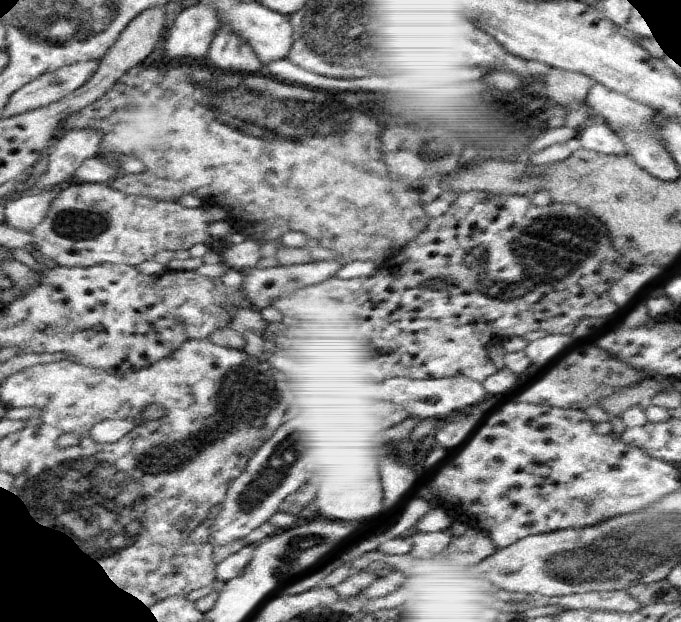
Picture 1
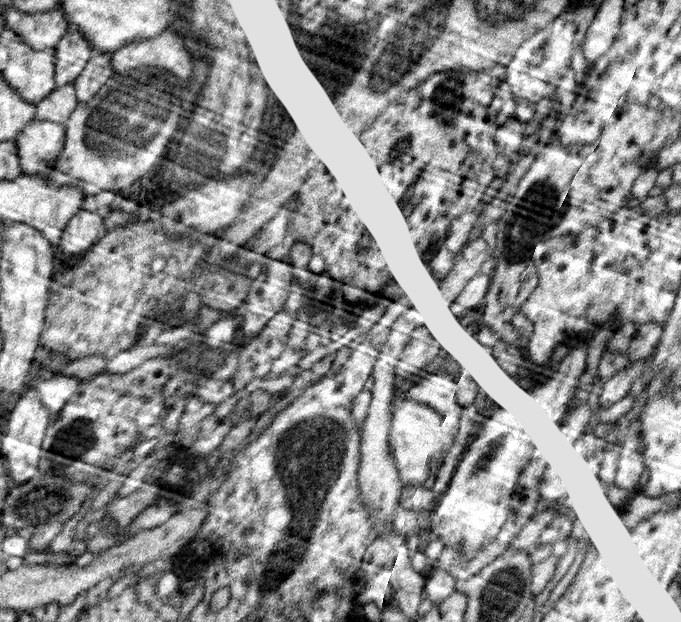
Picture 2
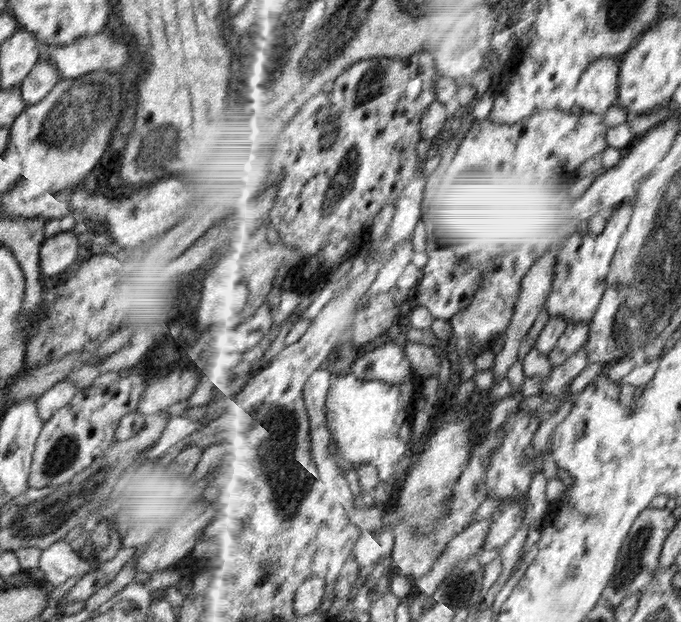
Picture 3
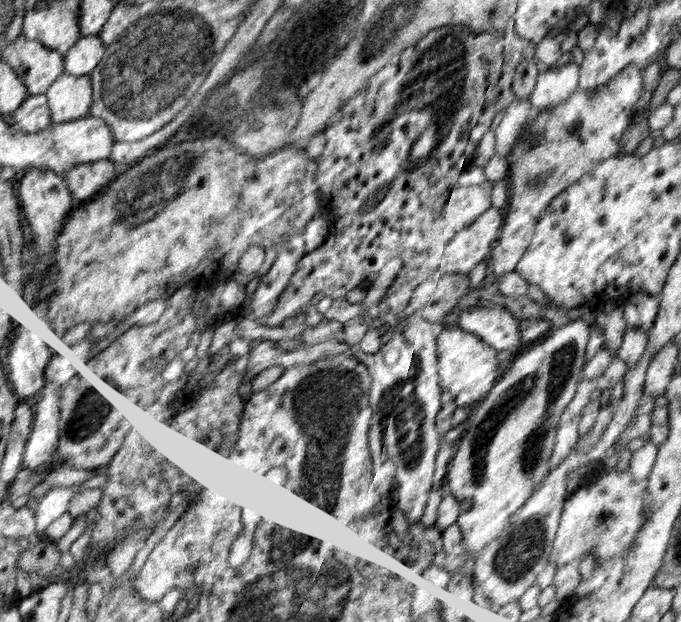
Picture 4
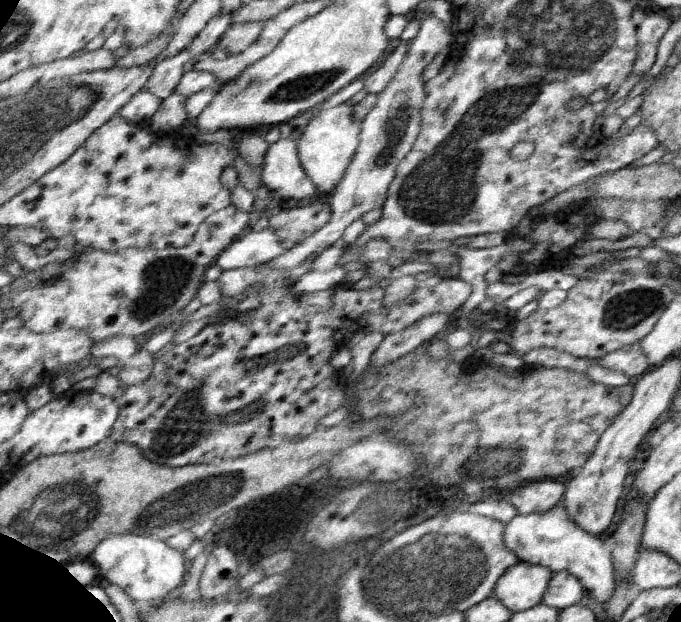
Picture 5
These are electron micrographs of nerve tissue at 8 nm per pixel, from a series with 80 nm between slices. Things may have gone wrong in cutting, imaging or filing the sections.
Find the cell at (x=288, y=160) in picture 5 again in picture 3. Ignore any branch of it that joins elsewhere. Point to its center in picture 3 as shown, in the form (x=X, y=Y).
(x=386, y=363)

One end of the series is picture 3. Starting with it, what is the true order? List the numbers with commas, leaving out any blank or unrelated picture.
3, 2, 5, 4, 1

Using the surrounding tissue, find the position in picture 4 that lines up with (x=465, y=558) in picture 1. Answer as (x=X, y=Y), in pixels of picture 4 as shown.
(x=644, y=332)

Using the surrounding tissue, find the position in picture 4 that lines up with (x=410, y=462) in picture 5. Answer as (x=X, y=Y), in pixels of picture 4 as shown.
(x=221, y=155)

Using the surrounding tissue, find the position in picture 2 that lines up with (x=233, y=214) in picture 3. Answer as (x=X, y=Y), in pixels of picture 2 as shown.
(x=271, y=223)

